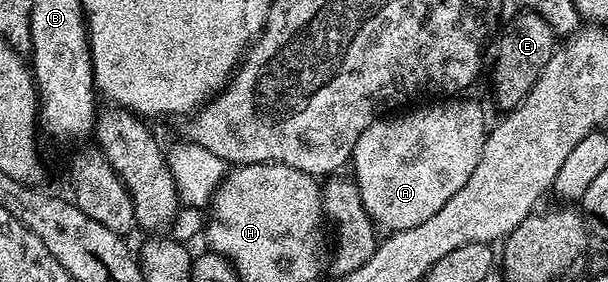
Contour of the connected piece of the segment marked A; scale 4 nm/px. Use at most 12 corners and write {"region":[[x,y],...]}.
{"region":[[440,100],[364,128],[352,181],[390,232],[468,184],[488,121]]}

